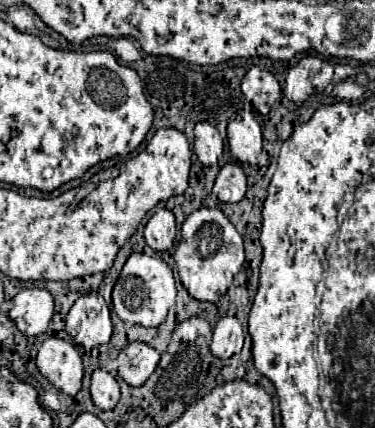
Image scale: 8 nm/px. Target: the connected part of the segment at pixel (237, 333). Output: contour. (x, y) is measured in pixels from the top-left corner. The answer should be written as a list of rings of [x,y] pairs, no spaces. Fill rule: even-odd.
[[[225,316],[217,322],[213,328],[213,340],[209,344],[209,350],[213,356],[225,360],[233,354],[239,354],[243,348],[243,326],[235,316]]]

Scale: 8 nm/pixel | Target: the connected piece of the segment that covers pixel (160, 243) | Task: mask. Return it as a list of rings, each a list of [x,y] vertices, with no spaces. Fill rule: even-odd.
[[[157,210],[145,226],[145,240],[157,252],[169,250],[175,242],[175,234],[175,216],[171,210]]]

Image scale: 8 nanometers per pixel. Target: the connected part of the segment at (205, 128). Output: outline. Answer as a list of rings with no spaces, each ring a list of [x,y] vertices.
[[[197,122],[195,126],[195,154],[203,166],[217,166],[223,154],[223,140],[219,130],[209,122]]]

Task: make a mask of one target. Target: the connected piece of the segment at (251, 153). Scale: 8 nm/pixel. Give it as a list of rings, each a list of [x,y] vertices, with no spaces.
[[[239,112],[227,126],[227,142],[231,154],[239,162],[257,164],[257,156],[261,152],[261,128],[253,116],[253,112]]]

